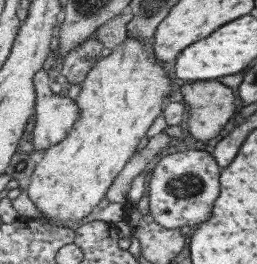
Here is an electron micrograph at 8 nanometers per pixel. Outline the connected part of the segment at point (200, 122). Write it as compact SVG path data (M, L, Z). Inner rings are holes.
M218 80L186 82L180 90L187 105L187 115L183 126L186 134L195 137L197 140L209 141L217 137L229 119L233 117L233 113L238 109L235 106L236 94L231 88Z

